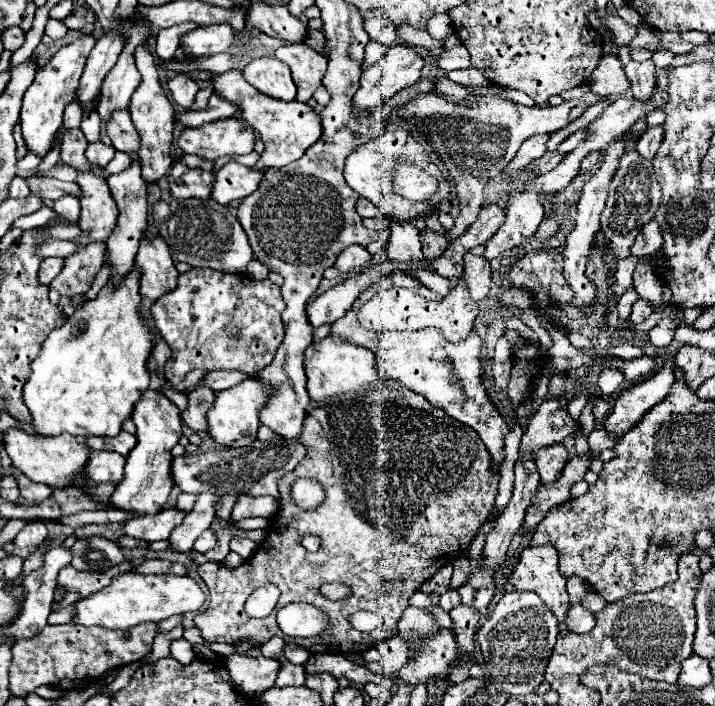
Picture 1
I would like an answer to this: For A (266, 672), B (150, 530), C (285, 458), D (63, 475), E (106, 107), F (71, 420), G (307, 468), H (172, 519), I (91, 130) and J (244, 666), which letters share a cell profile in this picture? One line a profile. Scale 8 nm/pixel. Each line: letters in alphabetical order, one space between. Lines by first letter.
A J
B H
C
D
E
F
G
I

